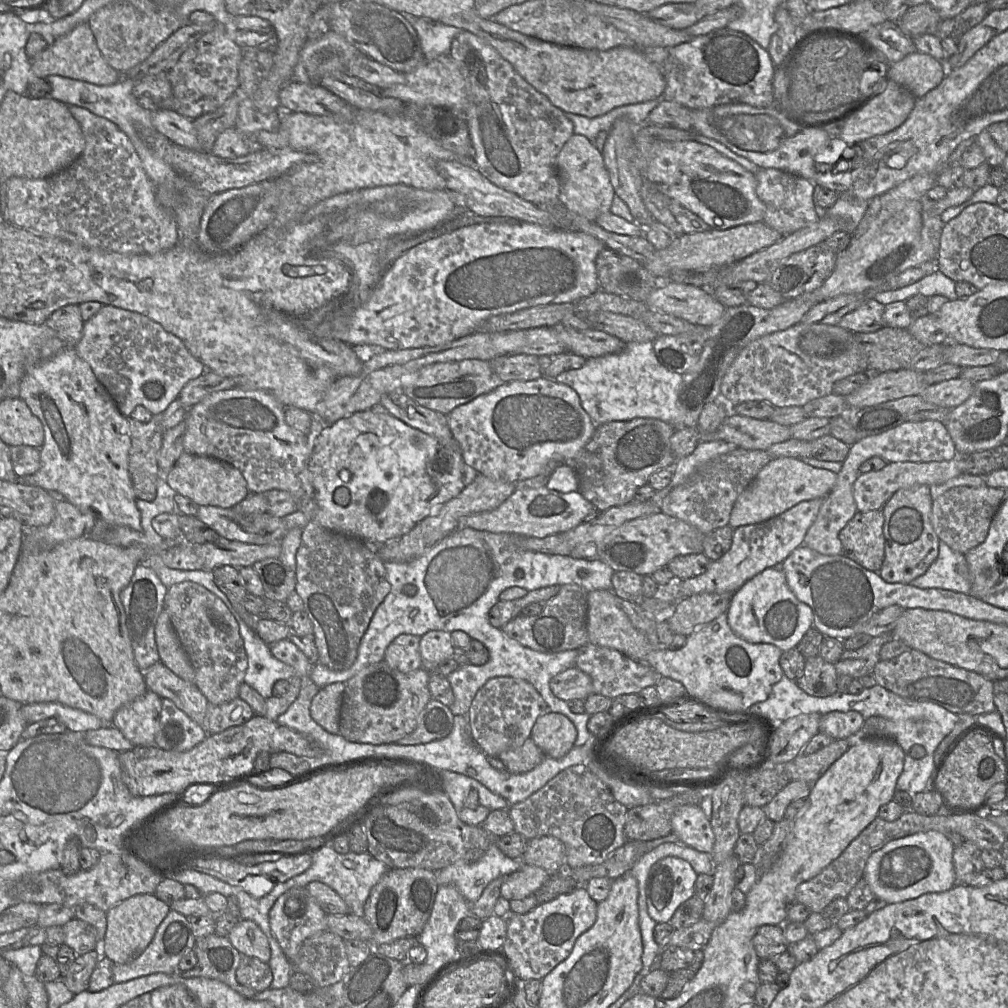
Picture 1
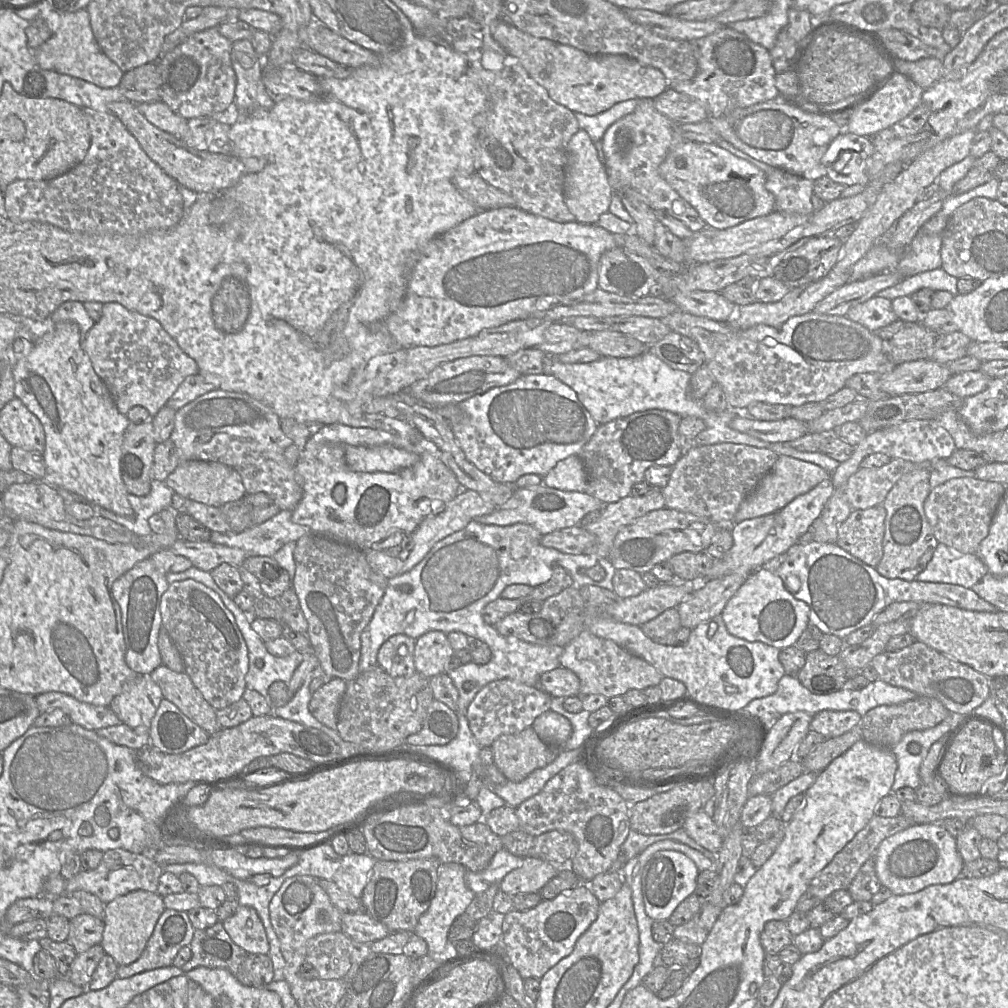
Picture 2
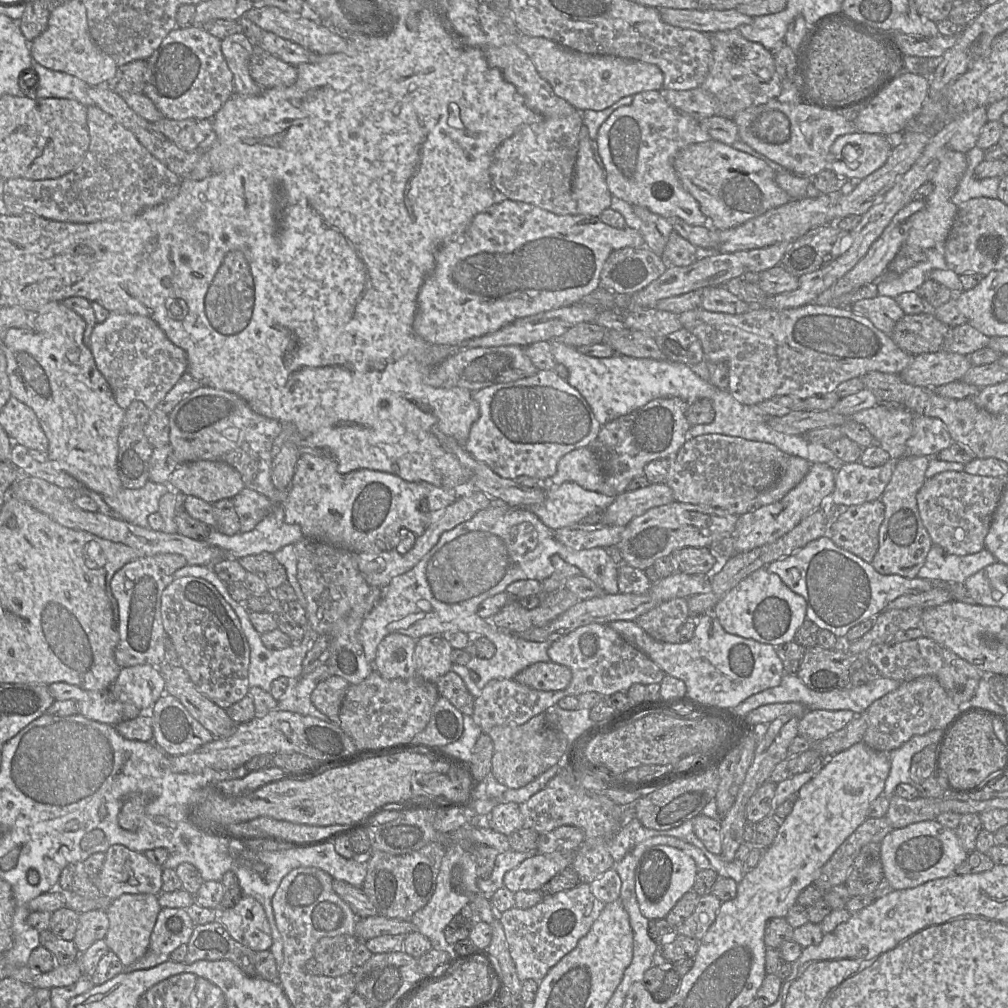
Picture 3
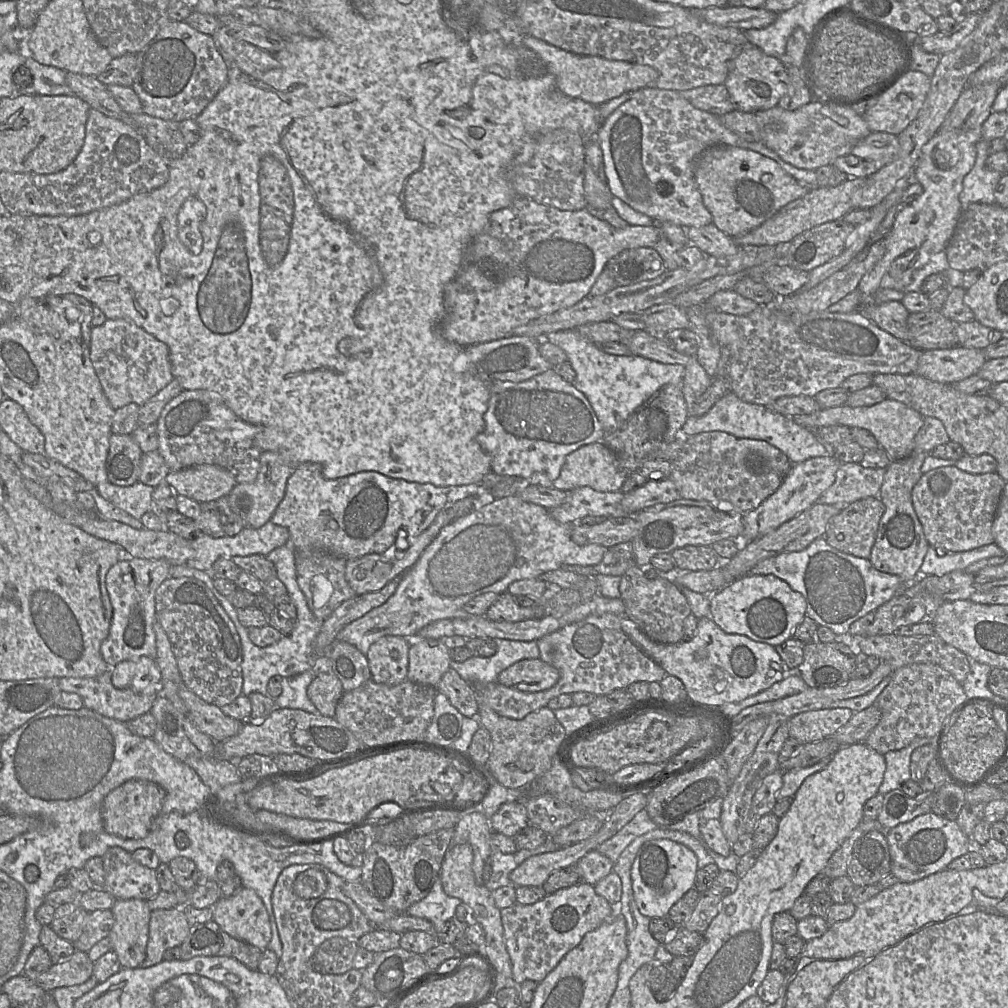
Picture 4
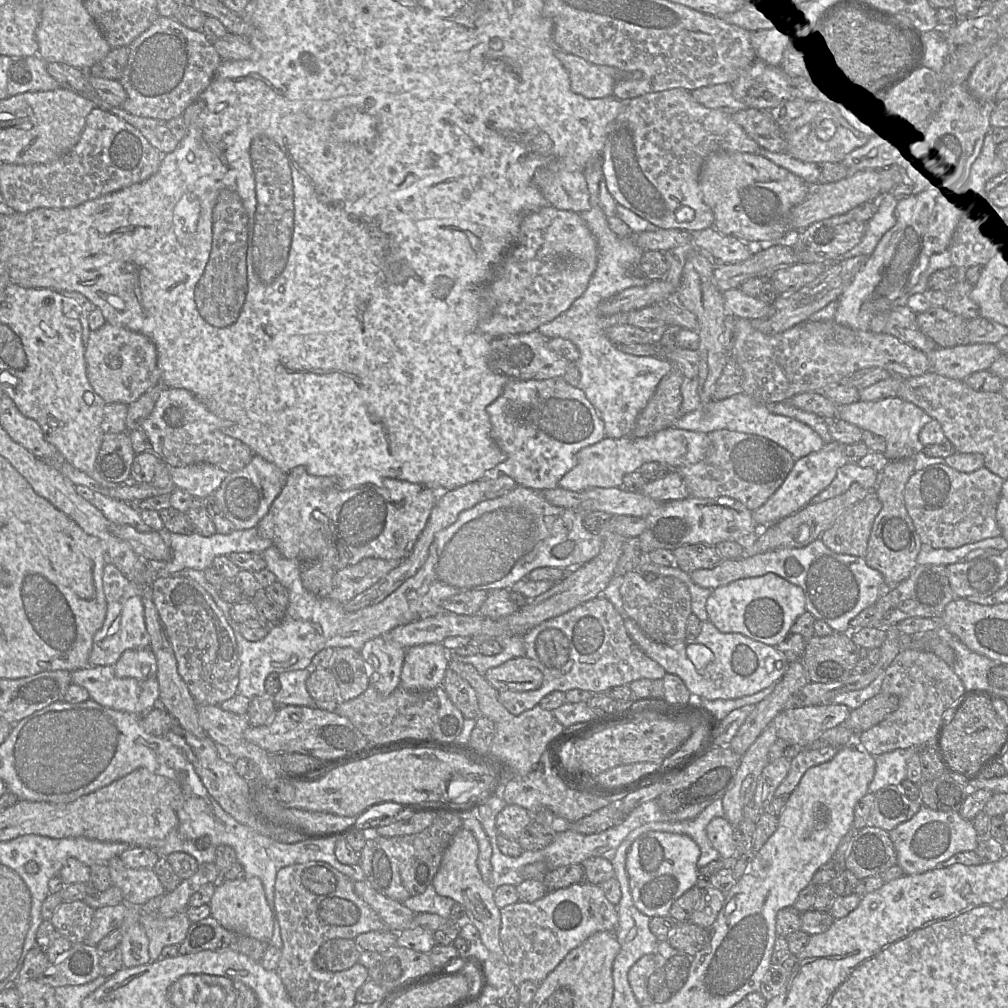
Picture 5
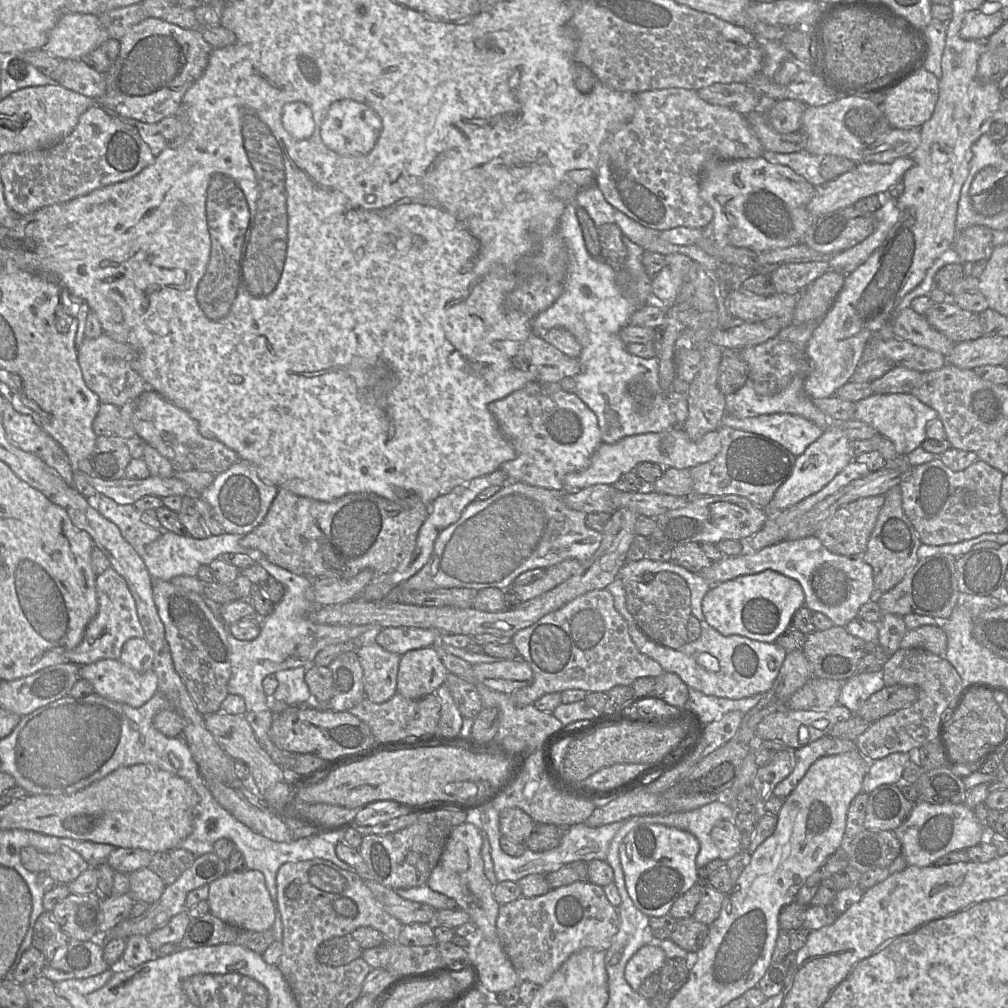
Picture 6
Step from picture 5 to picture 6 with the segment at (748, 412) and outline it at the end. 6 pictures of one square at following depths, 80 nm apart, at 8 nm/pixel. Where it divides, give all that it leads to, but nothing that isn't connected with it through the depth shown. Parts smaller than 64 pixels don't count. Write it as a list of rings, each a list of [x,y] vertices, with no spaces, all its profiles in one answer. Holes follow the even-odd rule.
[[[725,412],[721,426],[768,437],[784,446],[796,457],[804,453],[806,448],[823,433],[823,430],[810,420],[786,413],[761,414],[739,419]]]

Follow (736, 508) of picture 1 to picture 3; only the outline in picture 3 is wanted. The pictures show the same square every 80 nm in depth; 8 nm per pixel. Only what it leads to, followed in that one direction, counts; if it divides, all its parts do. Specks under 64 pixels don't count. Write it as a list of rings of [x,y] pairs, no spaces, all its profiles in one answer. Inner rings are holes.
[[[789,456],[787,466],[777,481],[758,495],[754,508],[759,508],[782,499],[806,476],[811,463],[797,456]]]

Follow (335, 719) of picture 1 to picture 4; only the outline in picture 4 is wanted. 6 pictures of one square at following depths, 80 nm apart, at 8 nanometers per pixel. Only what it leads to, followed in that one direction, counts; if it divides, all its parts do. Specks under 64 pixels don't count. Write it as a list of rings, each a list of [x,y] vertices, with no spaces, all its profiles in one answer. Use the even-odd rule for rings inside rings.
[[[333,672],[317,675],[307,688],[307,695],[320,715],[329,718],[335,717],[343,693],[342,684]]]

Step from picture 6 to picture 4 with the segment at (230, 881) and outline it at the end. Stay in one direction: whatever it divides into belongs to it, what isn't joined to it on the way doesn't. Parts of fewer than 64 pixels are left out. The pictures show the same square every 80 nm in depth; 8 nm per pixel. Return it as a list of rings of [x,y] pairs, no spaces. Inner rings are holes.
[[[243,887],[230,897],[222,897],[213,906],[213,920],[231,937],[249,943],[264,951],[272,937],[271,925],[267,910],[257,893]]]

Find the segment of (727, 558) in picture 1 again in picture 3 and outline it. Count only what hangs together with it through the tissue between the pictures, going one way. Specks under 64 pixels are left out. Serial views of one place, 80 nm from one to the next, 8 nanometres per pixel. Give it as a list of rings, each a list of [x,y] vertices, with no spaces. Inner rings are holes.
[[[811,463],[806,476],[782,499],[740,515],[733,533],[734,552],[748,552],[772,543],[792,530],[807,515],[822,508],[834,490],[835,473],[836,471],[825,463]]]

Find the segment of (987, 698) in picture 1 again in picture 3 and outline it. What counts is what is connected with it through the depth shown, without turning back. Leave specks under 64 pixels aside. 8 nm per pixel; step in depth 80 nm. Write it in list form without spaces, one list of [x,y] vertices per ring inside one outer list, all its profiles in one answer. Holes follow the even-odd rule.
[[[925,636],[899,643],[886,642],[874,645],[866,651],[865,659],[878,668],[880,676],[899,682],[932,676],[957,704],[966,704],[970,701],[982,678],[982,673],[971,663]]]

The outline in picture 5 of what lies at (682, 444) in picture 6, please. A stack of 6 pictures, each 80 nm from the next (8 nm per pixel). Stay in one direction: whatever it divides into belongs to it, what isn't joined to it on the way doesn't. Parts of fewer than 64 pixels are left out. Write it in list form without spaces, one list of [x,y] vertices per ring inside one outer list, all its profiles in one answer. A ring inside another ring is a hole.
[[[674,425],[643,438],[604,437],[599,442],[578,452],[577,463],[562,476],[558,486],[576,492],[595,487],[621,487],[624,476],[637,471],[646,462],[659,462],[669,468],[677,469],[704,459],[710,445],[707,433],[684,430]]]

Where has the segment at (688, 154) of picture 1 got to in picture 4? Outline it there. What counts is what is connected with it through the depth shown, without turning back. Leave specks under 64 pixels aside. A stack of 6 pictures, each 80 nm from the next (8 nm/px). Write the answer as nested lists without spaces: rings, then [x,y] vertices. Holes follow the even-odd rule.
[[[728,145],[705,149],[695,161],[694,179],[703,203],[712,215],[712,223],[733,238],[759,227],[808,191],[774,160],[752,150]]]

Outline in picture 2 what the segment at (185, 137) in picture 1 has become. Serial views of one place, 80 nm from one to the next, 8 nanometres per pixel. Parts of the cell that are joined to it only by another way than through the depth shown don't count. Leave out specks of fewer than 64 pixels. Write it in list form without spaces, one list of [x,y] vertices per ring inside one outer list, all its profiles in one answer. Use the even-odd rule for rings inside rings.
[[[162,101],[138,103],[137,109],[147,121],[157,128],[177,138],[184,136],[187,120],[172,112]]]

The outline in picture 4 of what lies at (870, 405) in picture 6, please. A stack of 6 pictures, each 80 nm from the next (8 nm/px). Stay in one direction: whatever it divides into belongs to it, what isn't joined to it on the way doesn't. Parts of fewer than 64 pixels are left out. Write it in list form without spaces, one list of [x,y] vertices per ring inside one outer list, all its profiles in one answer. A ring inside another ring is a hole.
[[[885,398],[872,406],[850,407],[843,404],[791,418],[797,424],[811,430],[833,425],[866,429],[876,438],[879,447],[886,451],[891,461],[905,458],[915,452],[915,436],[924,422],[924,416],[919,412],[890,398]]]

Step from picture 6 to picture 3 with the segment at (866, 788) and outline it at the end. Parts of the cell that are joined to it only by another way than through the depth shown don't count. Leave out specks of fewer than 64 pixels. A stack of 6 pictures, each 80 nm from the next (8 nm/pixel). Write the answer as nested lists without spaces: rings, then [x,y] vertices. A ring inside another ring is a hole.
[[[953,719],[948,721],[942,729],[932,730],[923,735],[915,735],[901,747],[889,752],[891,768],[885,782],[883,794],[891,796],[901,783],[914,783],[911,778],[911,761],[917,752],[930,744],[937,742],[950,726]]]

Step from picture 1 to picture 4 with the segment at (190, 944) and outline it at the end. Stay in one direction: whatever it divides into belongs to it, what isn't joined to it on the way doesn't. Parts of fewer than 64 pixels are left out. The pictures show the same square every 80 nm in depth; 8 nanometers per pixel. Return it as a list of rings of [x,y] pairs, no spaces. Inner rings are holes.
[[[183,907],[151,911],[146,957],[139,967],[160,963],[167,949],[181,946],[190,928]]]

